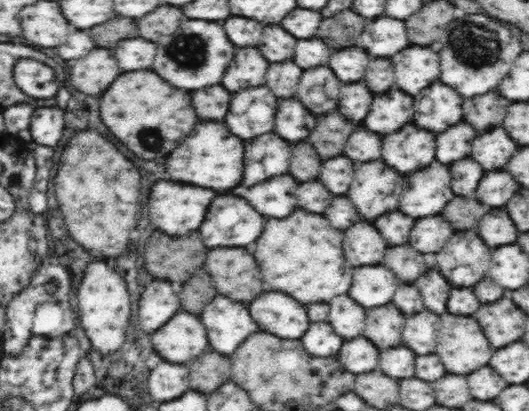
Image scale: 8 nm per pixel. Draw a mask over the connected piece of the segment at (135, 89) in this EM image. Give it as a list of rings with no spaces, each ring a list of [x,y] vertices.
[[[150,70],[120,74],[100,98],[100,116],[110,132],[144,160],[160,160],[170,154],[198,122],[190,92],[176,90]]]

